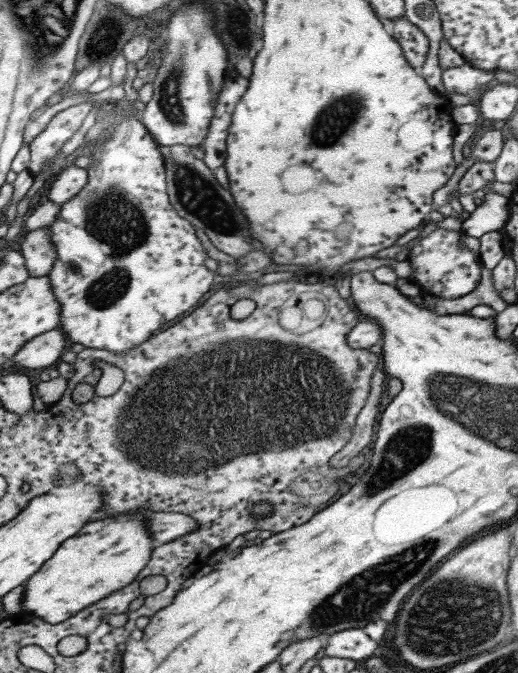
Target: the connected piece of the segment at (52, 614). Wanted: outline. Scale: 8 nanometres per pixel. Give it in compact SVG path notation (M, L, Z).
M123 514L91 522L79 536L73 536L62 546L43 565L43 570L28 580L23 601L25 613L35 614L51 624L65 622L84 608L129 586L139 572L145 570L154 554L153 536L141 514L133 514L133 518L131 514Z

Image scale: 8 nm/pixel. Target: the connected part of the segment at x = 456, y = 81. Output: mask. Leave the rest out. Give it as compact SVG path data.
M466 62L463 66L444 70L444 85L446 94L471 94L481 84L489 84L495 80L495 71L481 70L471 63Z

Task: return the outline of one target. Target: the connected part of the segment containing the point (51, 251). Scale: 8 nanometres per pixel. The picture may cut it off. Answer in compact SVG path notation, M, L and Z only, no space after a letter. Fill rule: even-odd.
M49 228L27 232L24 238L18 248L26 259L29 272L33 277L47 276L57 262L57 250L51 242Z

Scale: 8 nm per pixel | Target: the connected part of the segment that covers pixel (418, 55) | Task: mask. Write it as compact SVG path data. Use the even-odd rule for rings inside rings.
M408 19L394 20L393 35L402 44L407 60L416 69L425 66L430 53L430 38Z

